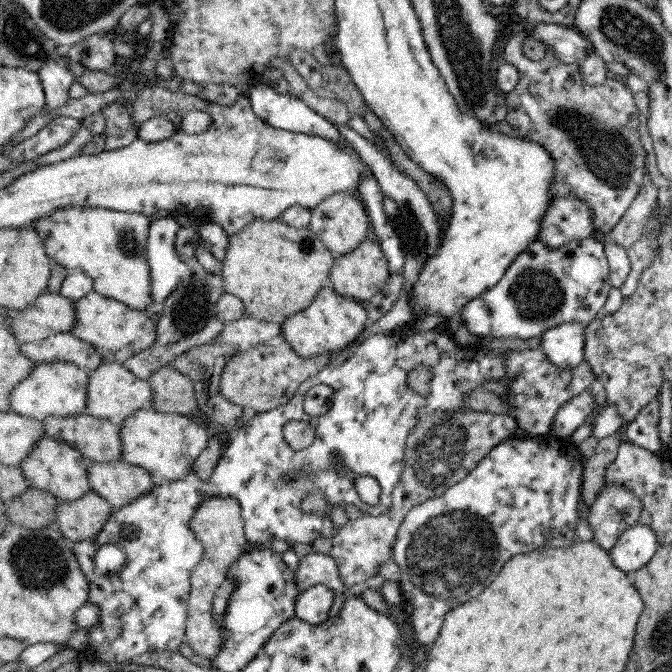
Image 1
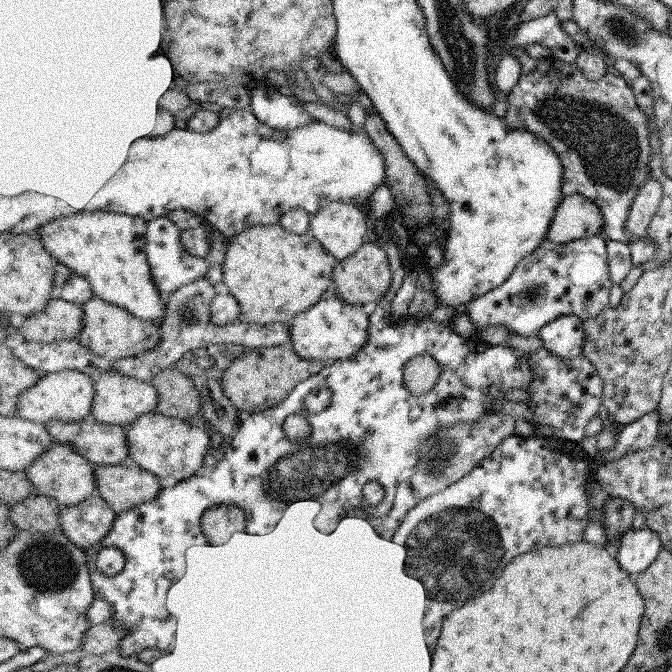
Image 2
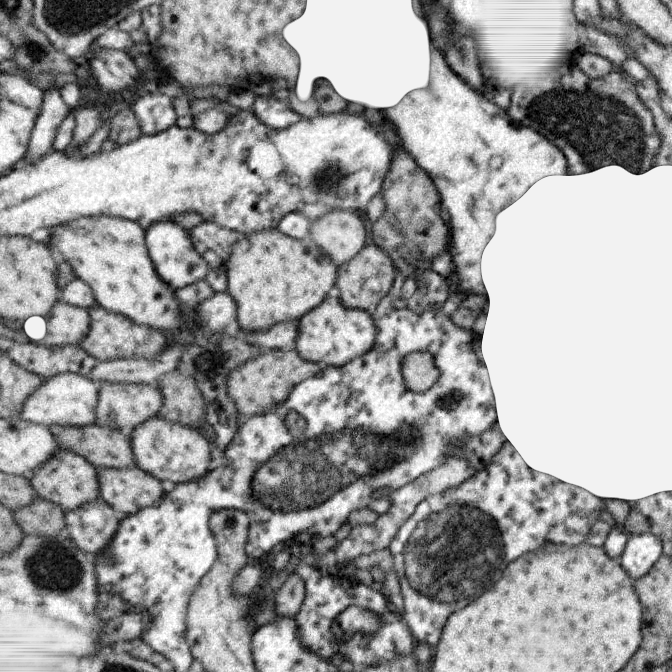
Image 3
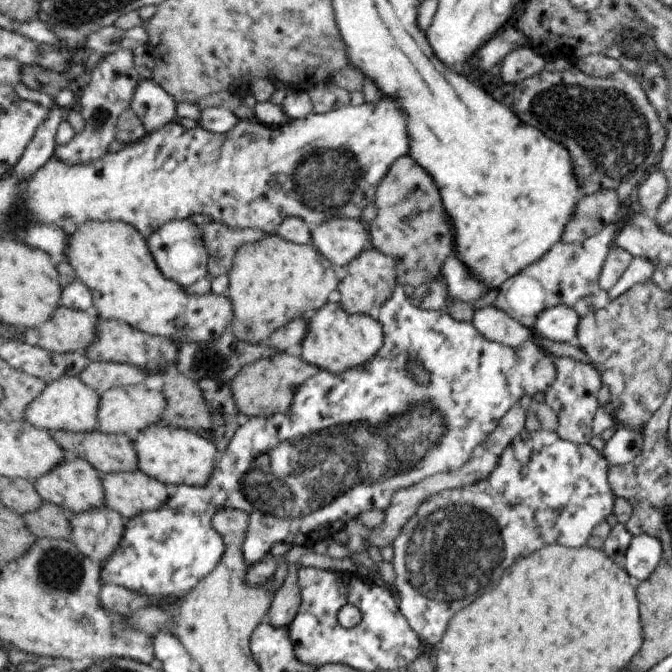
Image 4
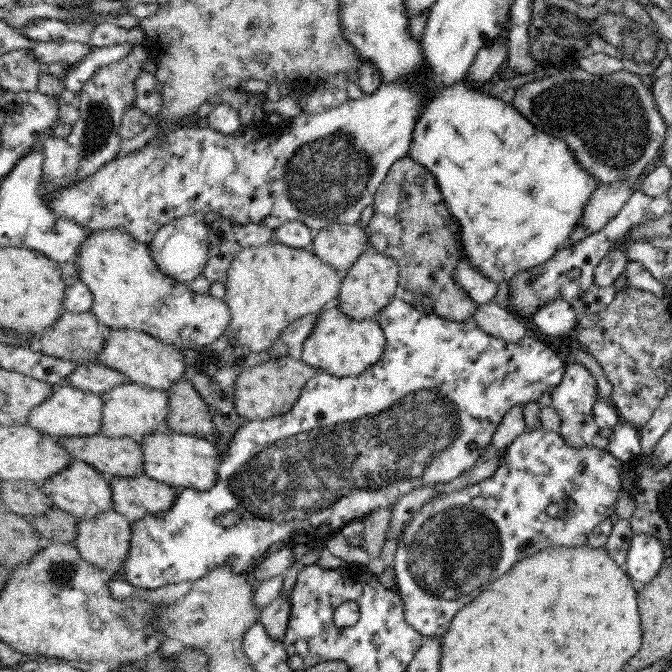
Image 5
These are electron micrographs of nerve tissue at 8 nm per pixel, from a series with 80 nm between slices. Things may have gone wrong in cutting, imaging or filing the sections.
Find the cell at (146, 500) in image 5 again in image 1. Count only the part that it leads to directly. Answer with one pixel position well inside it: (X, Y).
(120, 483)

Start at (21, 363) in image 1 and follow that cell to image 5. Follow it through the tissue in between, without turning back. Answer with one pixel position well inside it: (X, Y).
(25, 393)

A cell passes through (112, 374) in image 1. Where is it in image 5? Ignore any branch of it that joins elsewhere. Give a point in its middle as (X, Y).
(134, 411)

